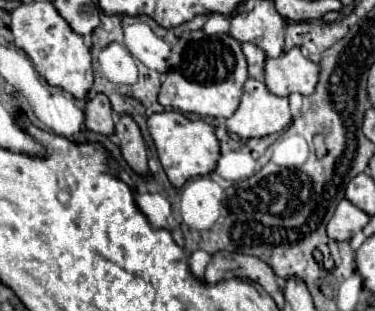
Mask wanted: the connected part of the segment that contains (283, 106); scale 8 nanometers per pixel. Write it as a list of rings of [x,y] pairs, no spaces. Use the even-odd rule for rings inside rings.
[[[248,78],[244,84],[242,102],[234,116],[226,120],[226,128],[242,140],[248,140],[282,132],[290,120],[288,98],[274,96],[268,92],[264,82]]]

